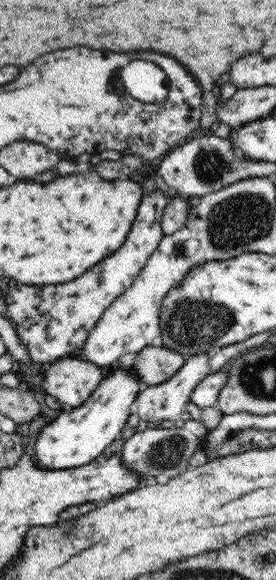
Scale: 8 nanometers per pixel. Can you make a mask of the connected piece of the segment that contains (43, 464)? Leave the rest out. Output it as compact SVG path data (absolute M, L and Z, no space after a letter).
M122 367L106 375L94 394L82 406L63 408L57 418L42 429L36 442L29 449L35 466L42 470L60 471L92 462L119 439L120 432L133 411L136 395L143 386L138 376L129 368Z

